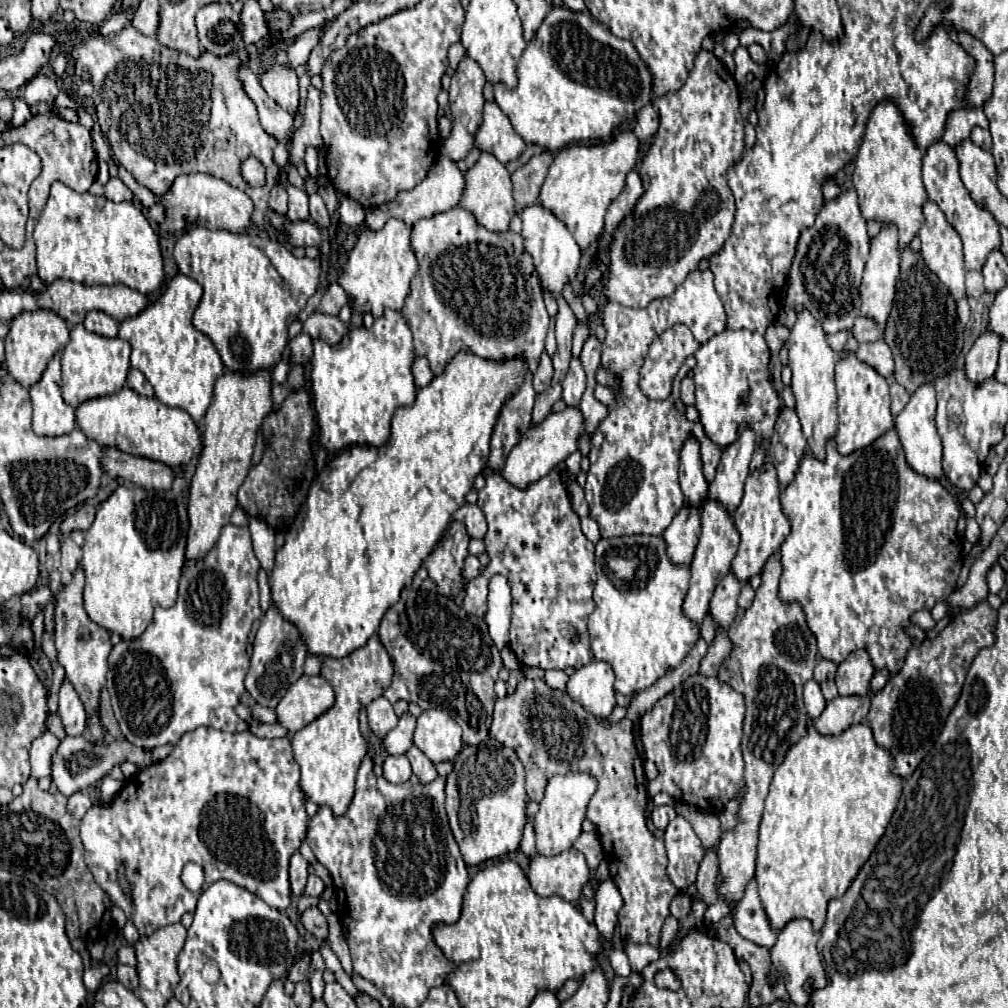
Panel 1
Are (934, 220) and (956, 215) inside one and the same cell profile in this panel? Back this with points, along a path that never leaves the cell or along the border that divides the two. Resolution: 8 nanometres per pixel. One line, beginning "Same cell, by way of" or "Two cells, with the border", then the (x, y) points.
Two cells, with the border (928, 200), (936, 203), (943, 210), (947, 221), (959, 233), (963, 244), (966, 272)

